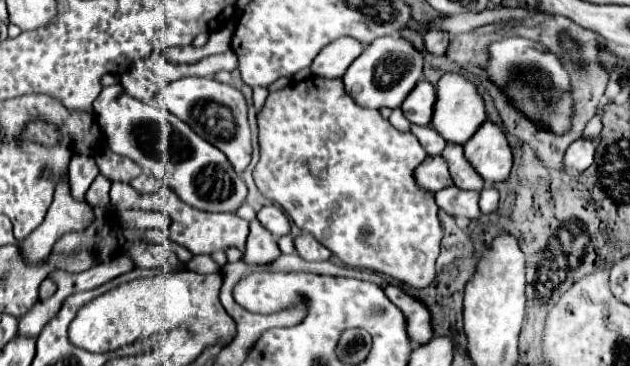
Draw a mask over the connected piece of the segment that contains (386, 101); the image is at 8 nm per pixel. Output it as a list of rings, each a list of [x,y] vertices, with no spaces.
[[[377,38],[373,44],[369,44],[359,58],[351,62],[347,72],[343,74],[345,92],[353,96],[355,104],[361,108],[397,108],[407,98],[407,94],[415,88],[415,84],[421,80],[423,70],[423,56],[403,38]]]

